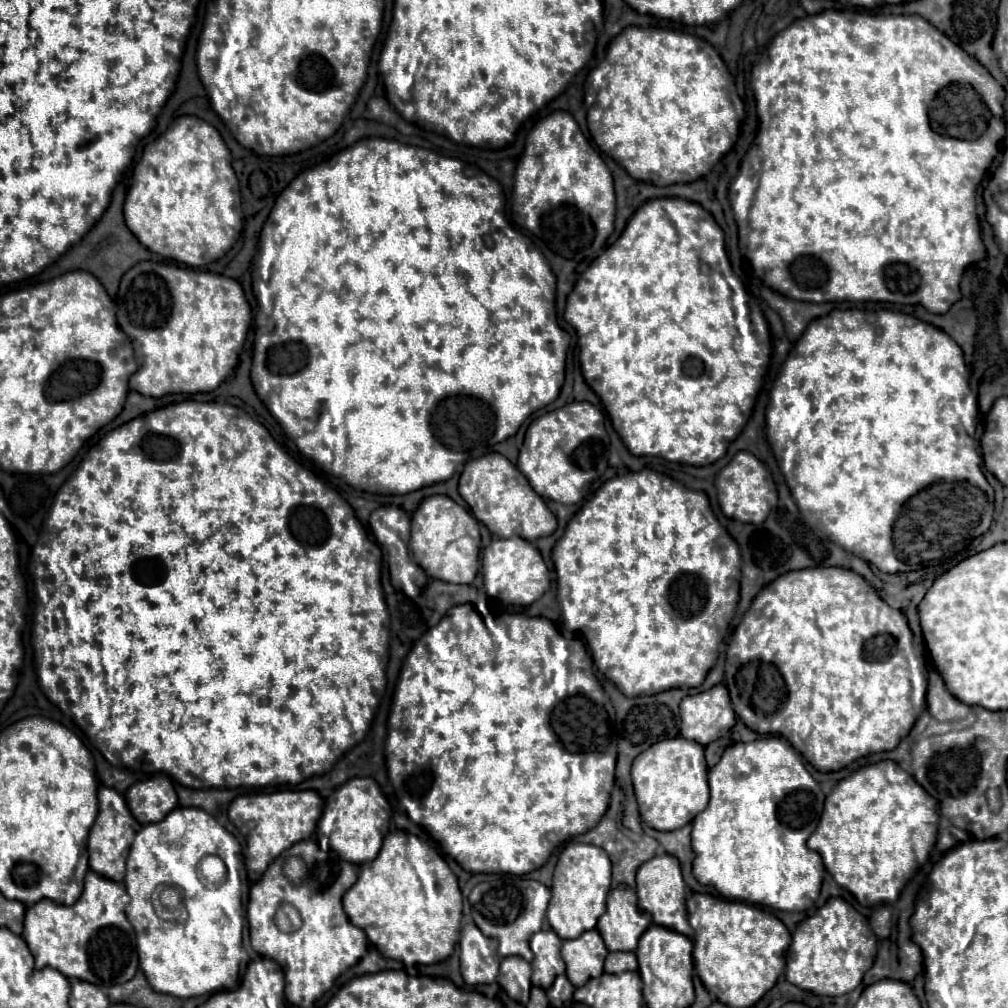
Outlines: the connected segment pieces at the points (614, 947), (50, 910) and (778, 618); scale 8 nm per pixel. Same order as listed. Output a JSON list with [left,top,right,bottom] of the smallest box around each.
[[597,885,651,951],[23,871,139,987],[725,567,929,773]]

